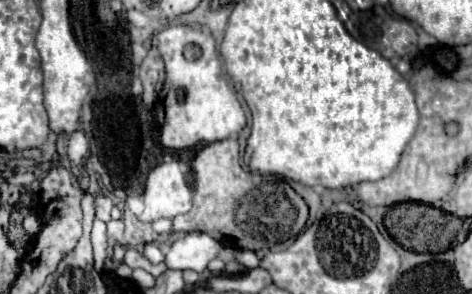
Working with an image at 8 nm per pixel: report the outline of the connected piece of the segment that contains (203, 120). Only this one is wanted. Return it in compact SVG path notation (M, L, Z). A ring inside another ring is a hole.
M170 25L158 31L152 43L158 47L166 63L166 97L164 103L162 93L158 99L160 143L168 149L190 149L198 143L214 143L230 135L238 135L246 125L246 115L234 87L220 71L218 51L212 33L204 29L194 29L190 25ZM188 47L198 47L198 59L186 59Z

